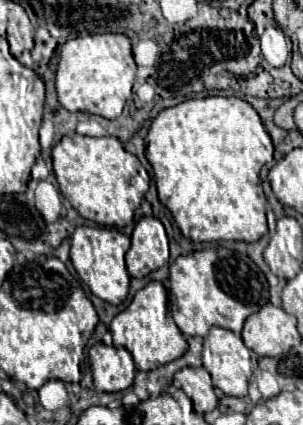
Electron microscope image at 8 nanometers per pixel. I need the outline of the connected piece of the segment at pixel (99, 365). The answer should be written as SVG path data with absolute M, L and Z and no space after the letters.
M98 342L90 348L90 366L94 388L98 392L122 392L134 384L136 366L126 348L114 348Z

